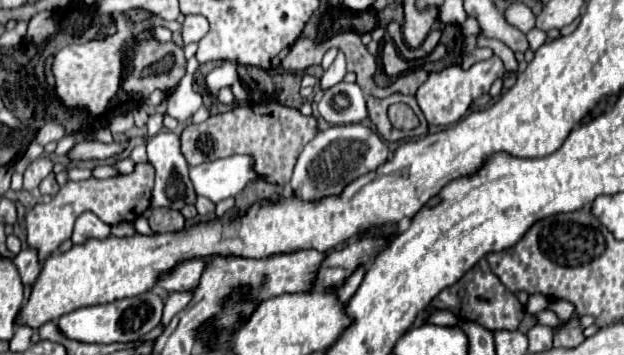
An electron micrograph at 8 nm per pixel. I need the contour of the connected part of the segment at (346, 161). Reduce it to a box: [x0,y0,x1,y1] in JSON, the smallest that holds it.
[289,124,389,202]

